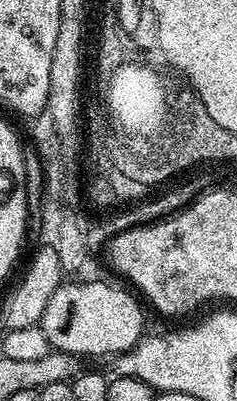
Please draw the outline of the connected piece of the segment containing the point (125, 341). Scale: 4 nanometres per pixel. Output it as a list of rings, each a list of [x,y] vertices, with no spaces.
[[[66,281],[56,289],[40,324],[40,332],[53,350],[67,351],[75,357],[91,355],[94,359],[102,359],[105,355],[123,355],[137,345],[144,334],[143,304],[139,296],[129,295],[125,286],[102,282]]]

